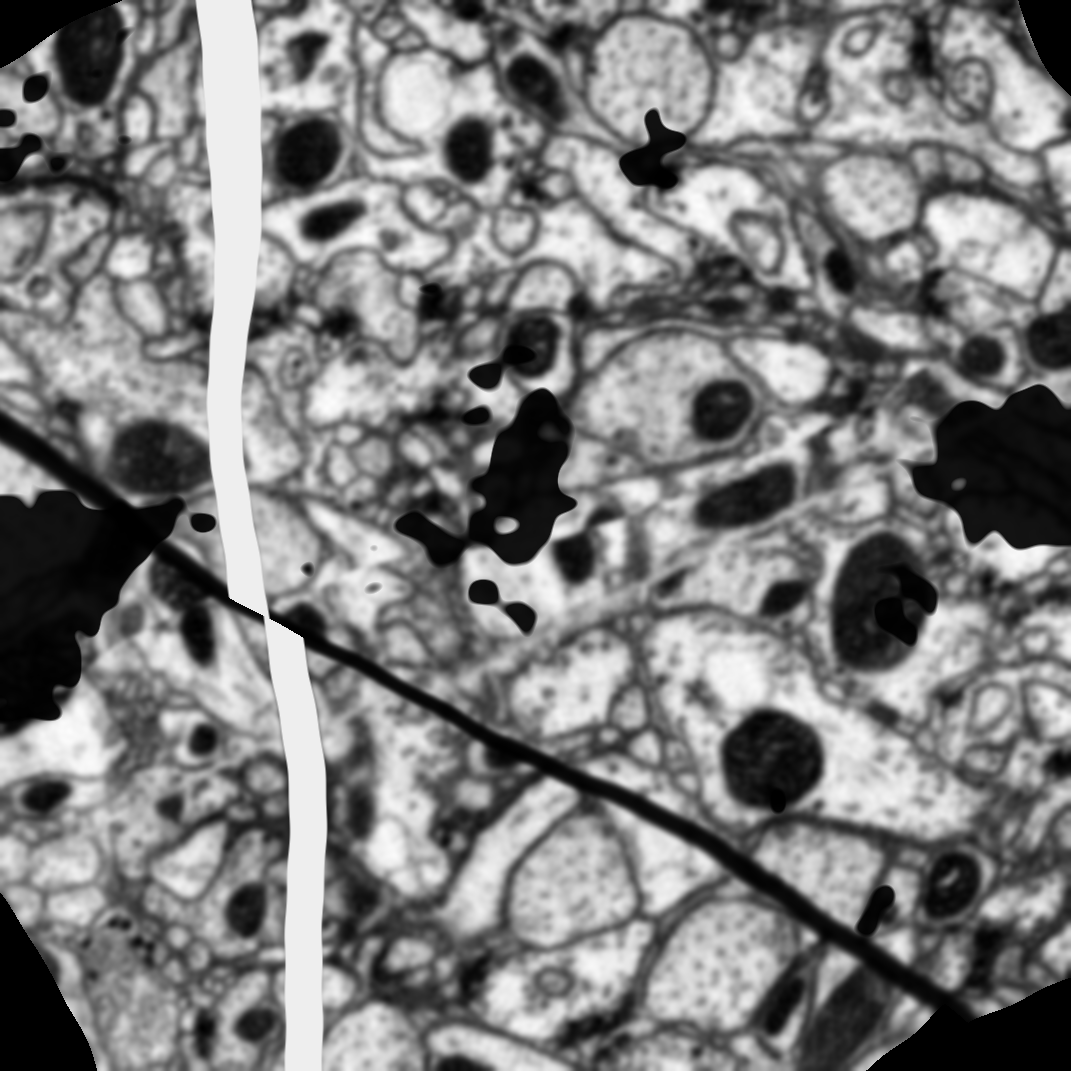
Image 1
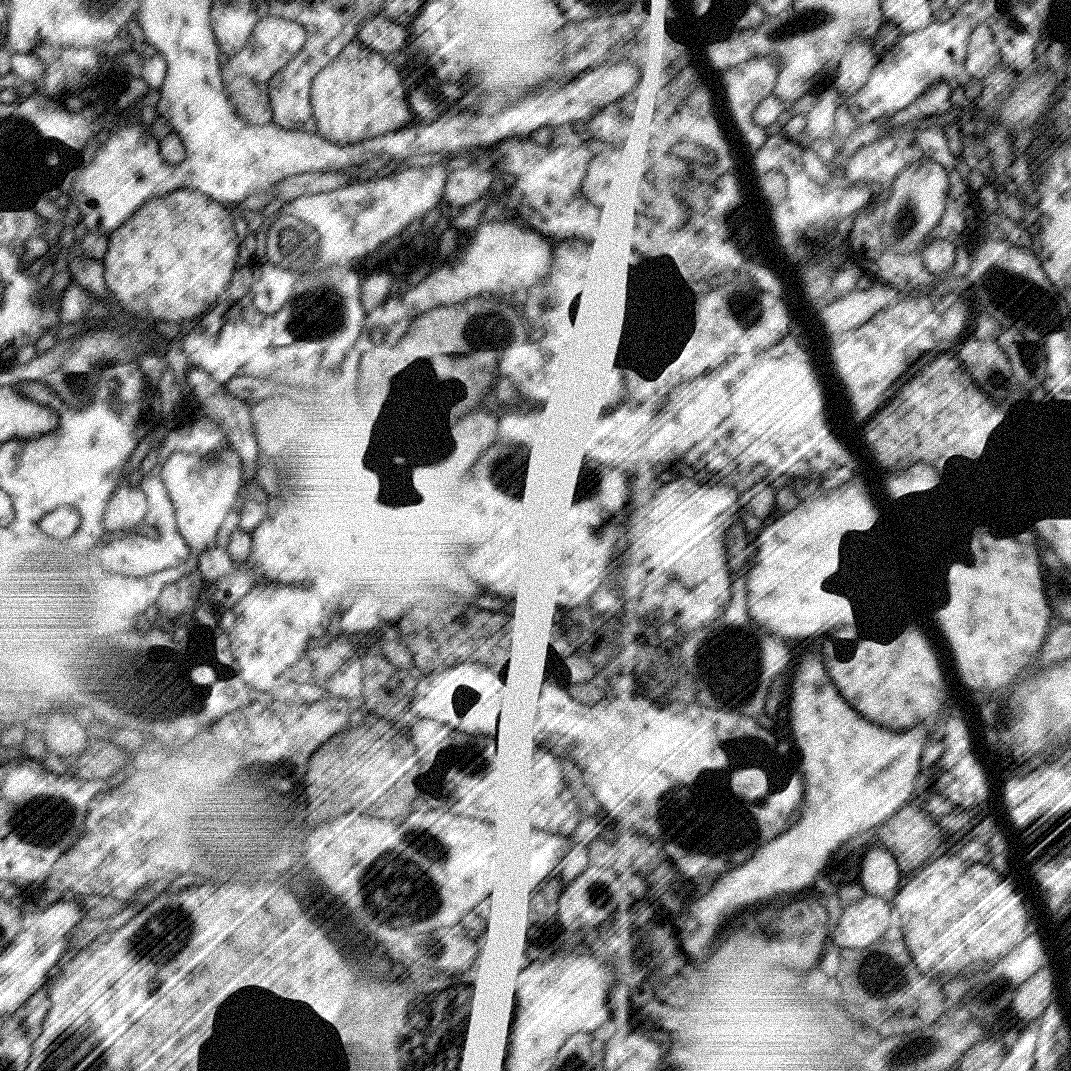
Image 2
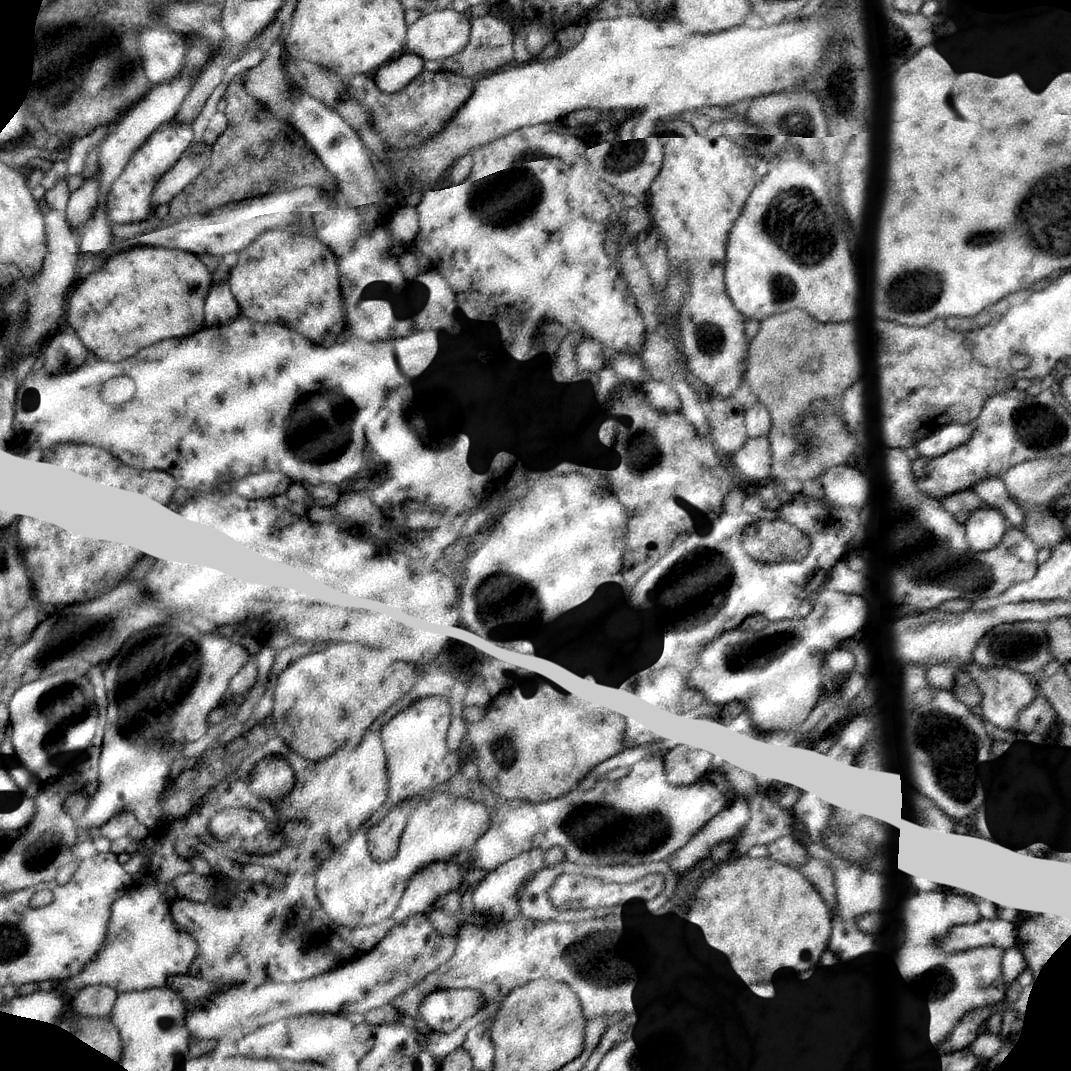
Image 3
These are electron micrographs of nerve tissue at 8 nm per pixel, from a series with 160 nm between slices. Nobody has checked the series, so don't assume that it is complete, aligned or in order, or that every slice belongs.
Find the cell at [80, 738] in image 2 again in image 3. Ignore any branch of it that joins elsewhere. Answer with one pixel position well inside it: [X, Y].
[988, 527]

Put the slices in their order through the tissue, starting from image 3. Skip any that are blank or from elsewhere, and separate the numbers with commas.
3, 2, 1

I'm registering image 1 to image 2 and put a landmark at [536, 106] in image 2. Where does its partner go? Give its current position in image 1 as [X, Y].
[954, 328]

